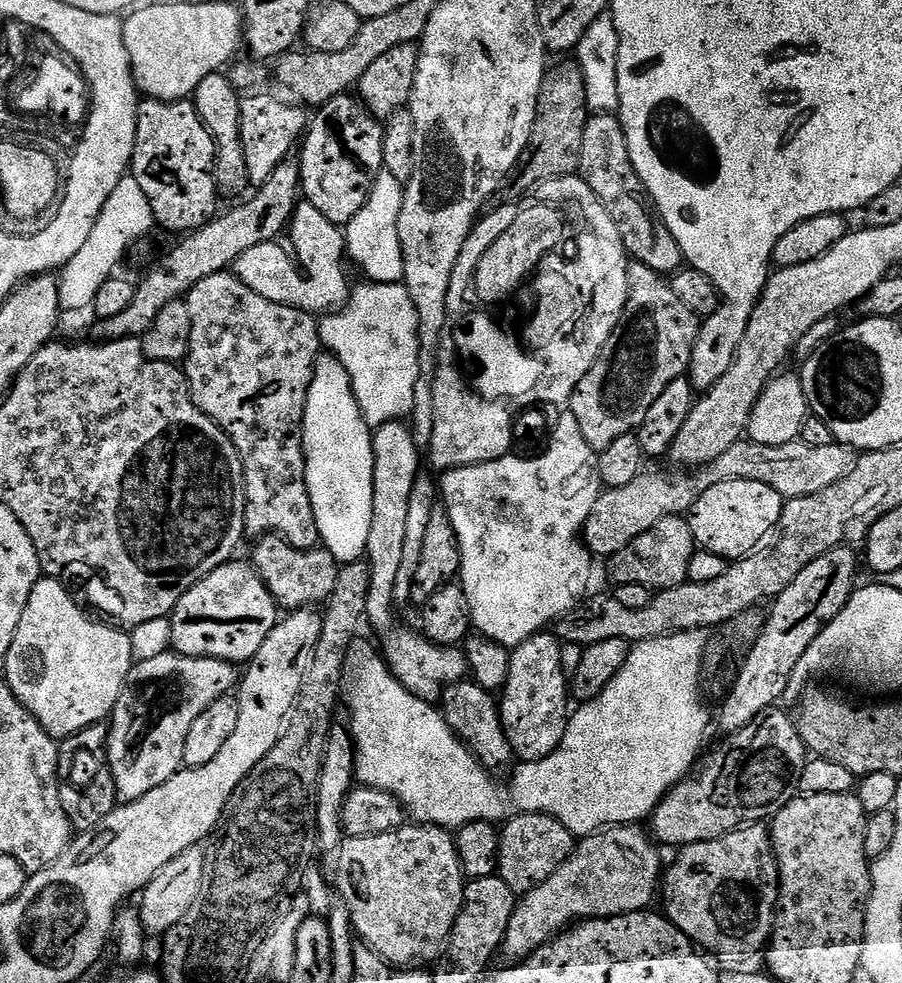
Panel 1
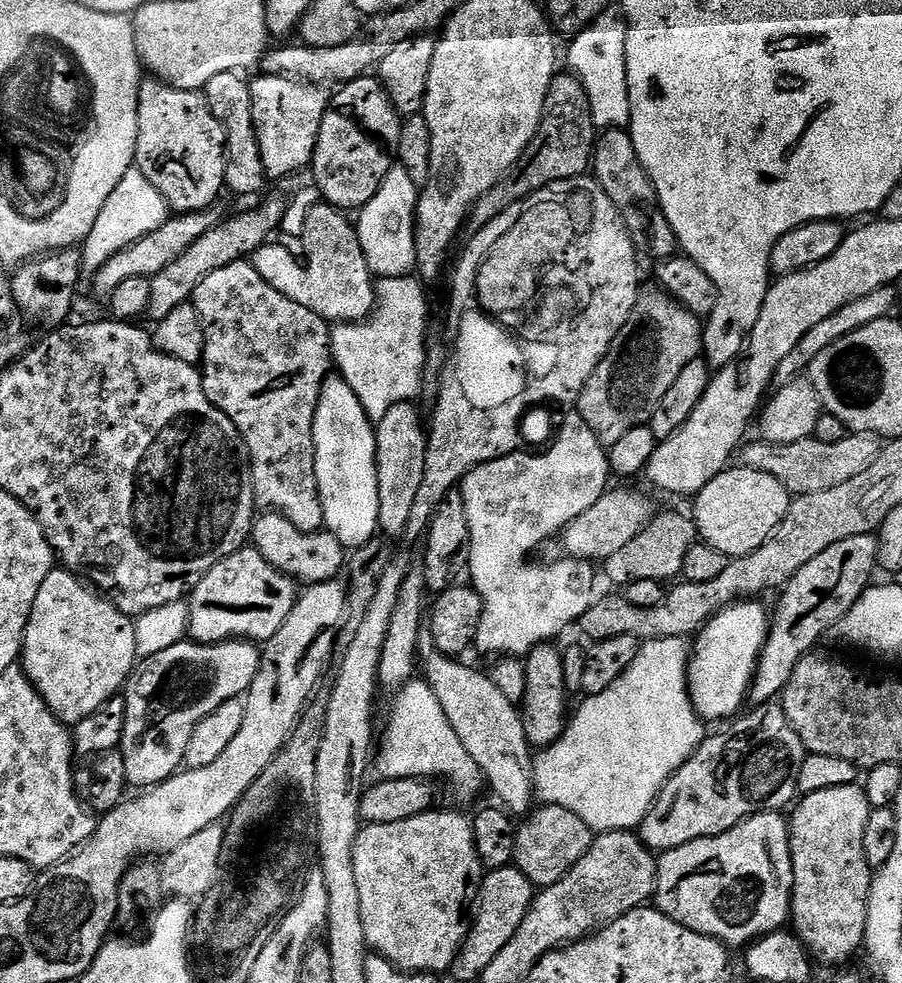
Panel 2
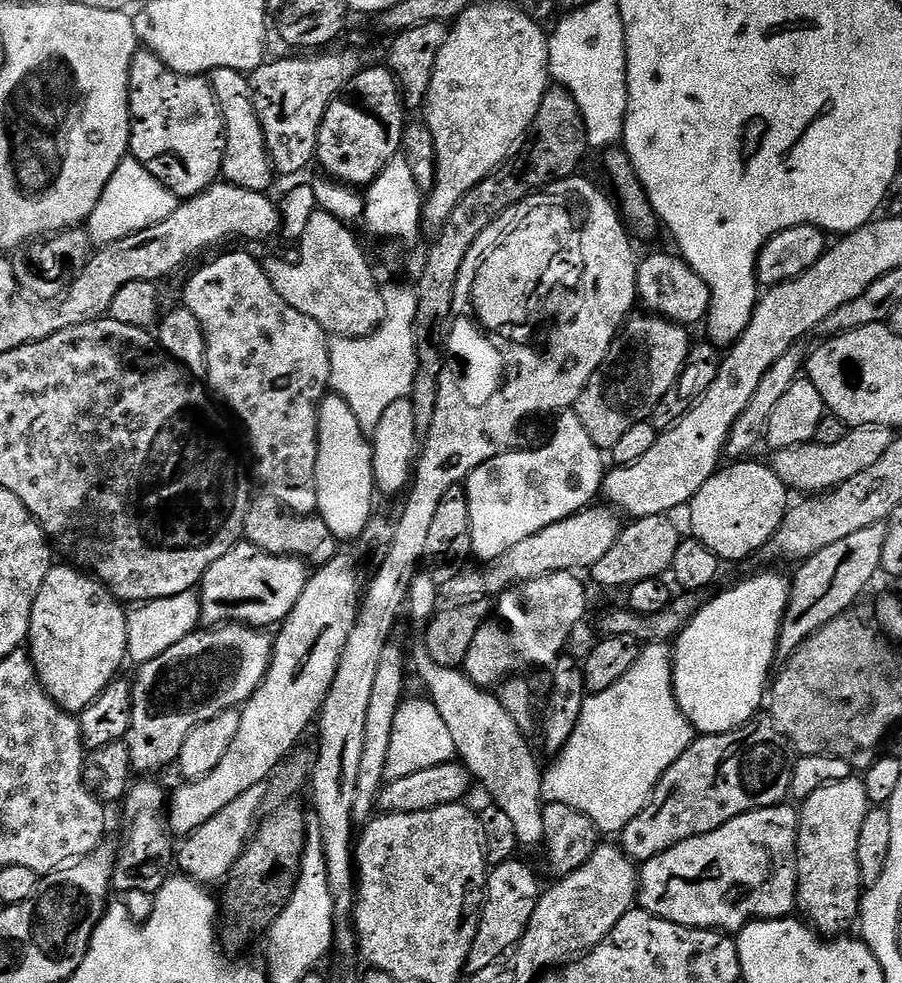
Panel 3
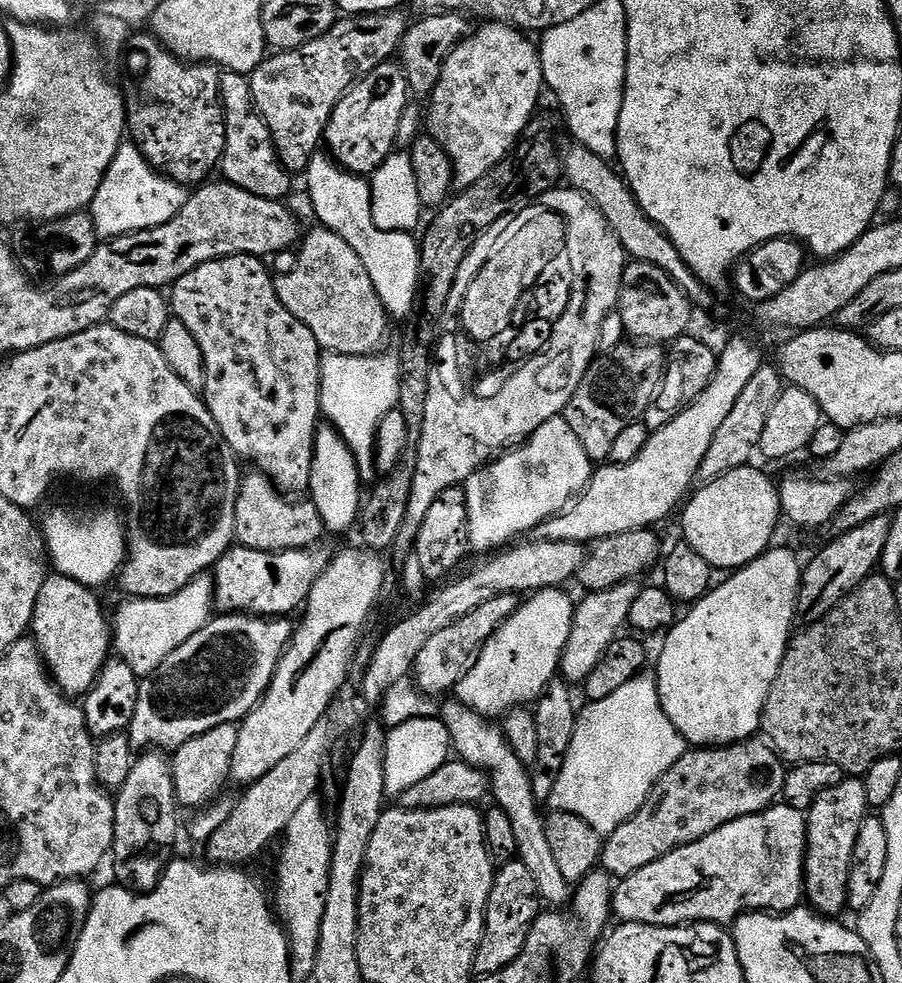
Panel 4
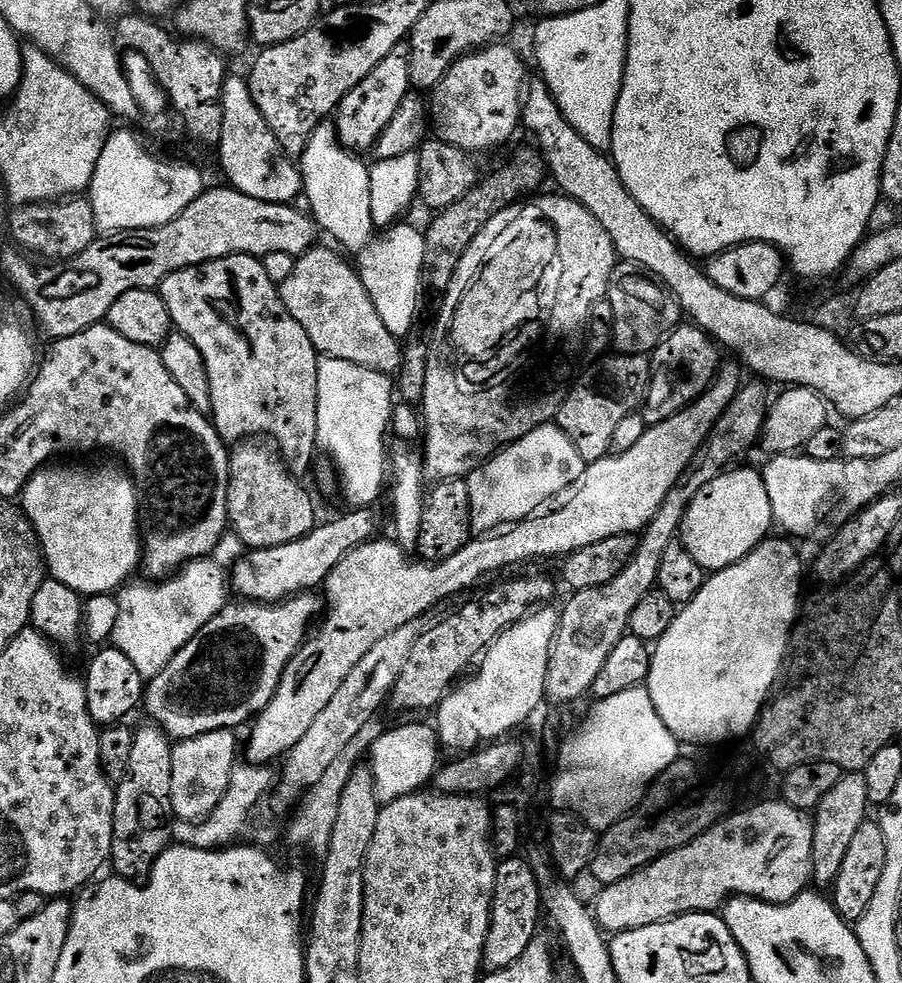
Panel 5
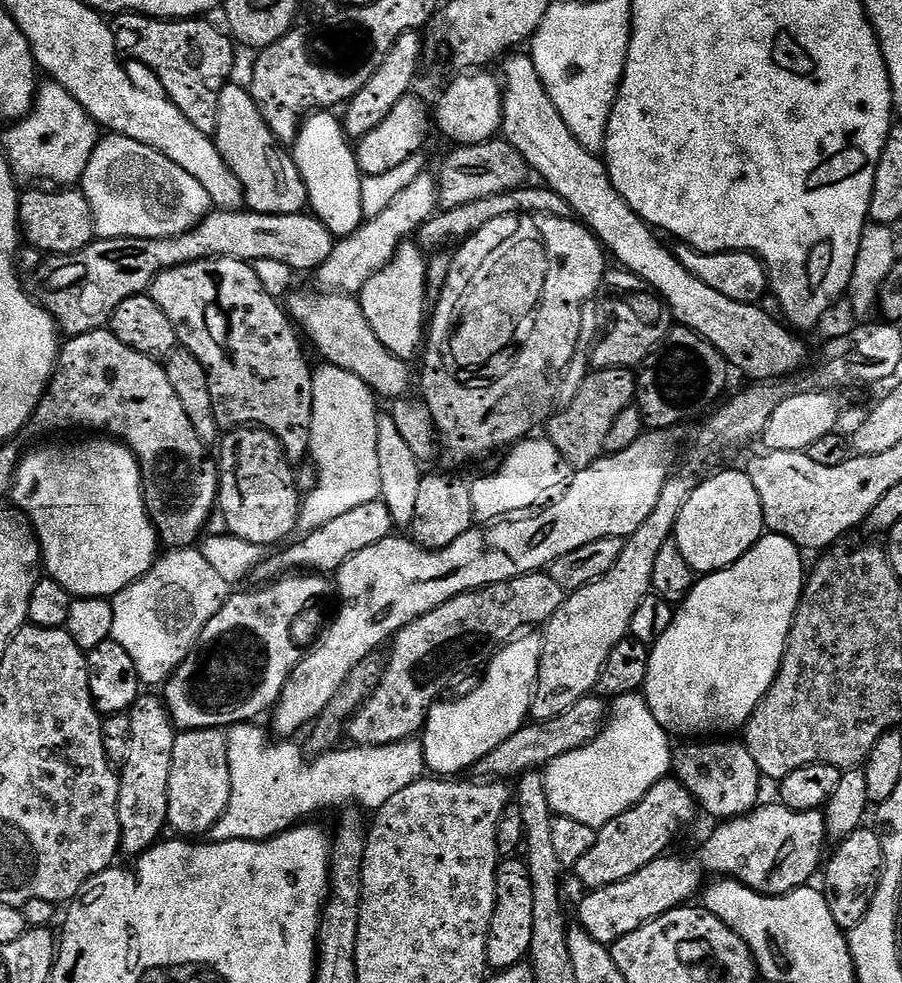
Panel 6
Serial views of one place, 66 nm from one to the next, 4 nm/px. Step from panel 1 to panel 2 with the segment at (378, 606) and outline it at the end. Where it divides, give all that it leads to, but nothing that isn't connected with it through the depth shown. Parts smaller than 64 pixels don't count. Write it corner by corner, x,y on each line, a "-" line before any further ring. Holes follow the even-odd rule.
415,403
390,406
382,418
375,421
376,430
376,473
378,474
379,531
385,537
403,537
408,530
410,510
418,496
418,486
424,481
426,454
428,453
428,432
420,425
420,412

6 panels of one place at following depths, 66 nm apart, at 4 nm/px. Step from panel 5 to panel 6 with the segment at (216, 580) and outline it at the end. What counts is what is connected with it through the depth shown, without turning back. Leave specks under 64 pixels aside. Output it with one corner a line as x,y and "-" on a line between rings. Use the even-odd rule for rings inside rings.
173,549
164,555
157,559
151,571
142,579
123,588
112,598
114,610
112,639
125,647
134,661
134,666
137,667
141,683
147,687
148,685
159,687
167,683
178,665
194,649
206,623
210,622
232,593
232,586
207,562
199,549

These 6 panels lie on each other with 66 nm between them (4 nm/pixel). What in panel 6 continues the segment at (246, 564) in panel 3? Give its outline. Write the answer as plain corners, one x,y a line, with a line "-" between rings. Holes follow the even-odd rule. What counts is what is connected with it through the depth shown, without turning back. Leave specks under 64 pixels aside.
383,500
366,502
366,506
357,506
355,510
350,510
347,514
326,522
326,526
300,536
297,544
289,543
287,545
289,548
281,556
269,555
260,564
258,575
260,574
264,579
261,581
268,582
279,577
285,570
311,570
316,574
335,574
351,556
358,554
358,550
366,550
366,546
374,546
374,542
382,542
393,535
393,532
394,525
390,510
-
283,568
288,569
283,570

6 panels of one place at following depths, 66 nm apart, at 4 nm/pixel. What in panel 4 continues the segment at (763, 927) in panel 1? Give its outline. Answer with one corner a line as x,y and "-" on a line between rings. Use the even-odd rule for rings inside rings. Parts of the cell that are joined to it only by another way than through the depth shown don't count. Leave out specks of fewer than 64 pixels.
777,802
771,808
762,810
758,814
750,814
738,818
734,822
726,822
726,826
718,826
706,838
698,838
698,842
684,844
681,848
675,848
670,854
658,858
658,862
650,862
650,866
642,866
642,870
634,870
634,874
623,877
615,885
612,893
612,915
617,921
626,924
653,924
663,928
679,928
681,926
695,926
697,924
731,925
740,916
750,912
762,912
765,914
783,914
791,912
793,908
799,908
804,896
804,850
807,847
808,825
805,813
794,810
789,804

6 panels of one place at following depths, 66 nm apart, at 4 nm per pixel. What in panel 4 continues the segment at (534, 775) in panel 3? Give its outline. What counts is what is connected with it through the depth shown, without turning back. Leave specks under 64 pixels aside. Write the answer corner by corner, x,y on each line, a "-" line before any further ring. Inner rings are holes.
450,700
450,703
443,708
440,720
448,732
455,755
466,761
468,765
488,773
491,797
495,798
493,800
495,805
510,818
516,858
522,862
526,870
530,870
530,878
534,878
537,897
548,906
567,905
570,900
570,882
562,878
562,870
558,870
558,862
551,853
544,828
545,819
543,814
540,814
539,803
533,796
529,769
510,750
503,731
497,725
495,727
493,725
495,723
487,717
478,715
456,700

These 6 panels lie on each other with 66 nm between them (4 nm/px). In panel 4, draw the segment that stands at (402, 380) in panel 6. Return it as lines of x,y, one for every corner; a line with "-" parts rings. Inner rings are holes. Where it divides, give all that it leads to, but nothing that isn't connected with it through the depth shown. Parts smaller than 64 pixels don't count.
316,226
307,236
308,233
299,241
294,270
275,281
280,301
284,303
286,310
290,310
290,314
294,314
294,318
310,326
314,338
325,353
338,356
373,355
388,332
390,317
374,290
374,284
370,282
370,274
366,274
366,266
362,266
358,254
354,254
353,247
338,238
338,234
334,234
329,228

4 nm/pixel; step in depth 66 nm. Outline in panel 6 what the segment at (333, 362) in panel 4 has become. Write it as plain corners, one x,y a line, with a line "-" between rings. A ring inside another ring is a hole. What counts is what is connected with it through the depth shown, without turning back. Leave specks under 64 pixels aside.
327,362
312,373
314,406
310,430
310,460
318,477
316,487
303,497
296,532
310,534
326,522
381,499
378,466
378,422
382,415
376,409
378,397
367,381

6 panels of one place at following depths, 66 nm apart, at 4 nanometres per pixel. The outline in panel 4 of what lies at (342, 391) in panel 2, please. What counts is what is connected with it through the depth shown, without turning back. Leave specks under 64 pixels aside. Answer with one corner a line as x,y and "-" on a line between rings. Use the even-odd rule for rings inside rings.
324,426
316,433
316,449
312,463
310,478
310,502
318,510
325,529
329,533
344,532
348,527
357,523
362,507
362,492
360,496
359,465
355,456
349,450
340,433
331,426

